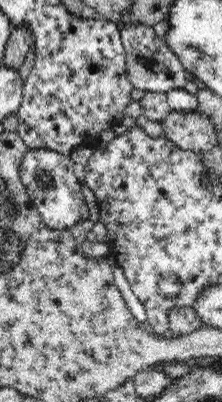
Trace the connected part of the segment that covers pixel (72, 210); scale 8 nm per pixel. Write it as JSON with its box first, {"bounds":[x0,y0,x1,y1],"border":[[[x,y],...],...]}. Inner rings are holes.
{"bounds":[19,149,81,229],"border":[[[50,149],[27,150],[19,168],[20,180],[27,188],[31,203],[40,213],[41,219],[51,228],[68,229],[80,223],[81,184],[72,168],[70,156]]]}

